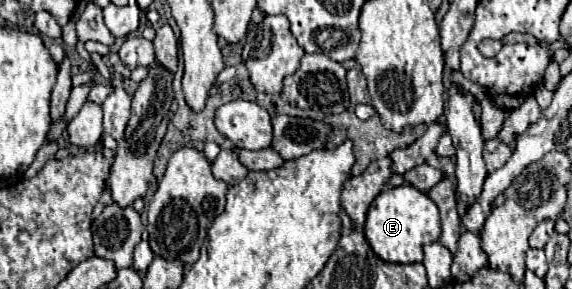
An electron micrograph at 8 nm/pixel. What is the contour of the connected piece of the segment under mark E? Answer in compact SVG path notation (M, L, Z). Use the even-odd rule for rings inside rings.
M413 186L383 190L371 204L365 222L365 238L379 258L385 262L411 264L423 260L423 246L439 240L441 220L435 202Z

